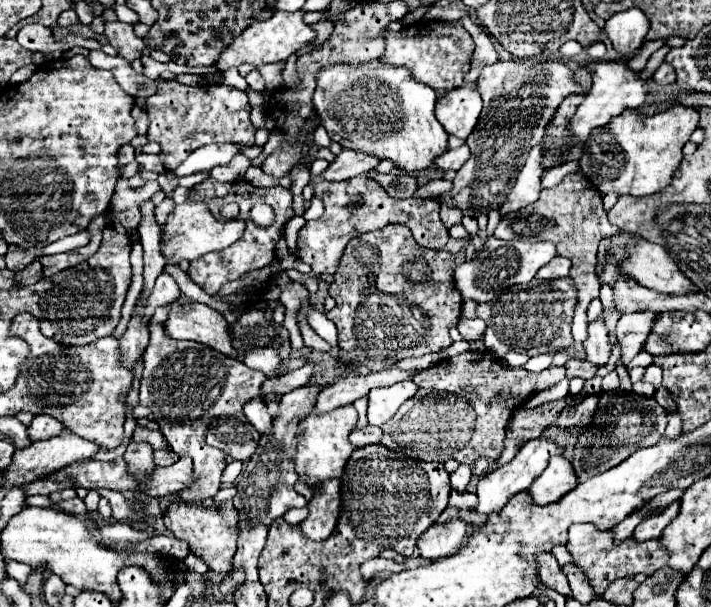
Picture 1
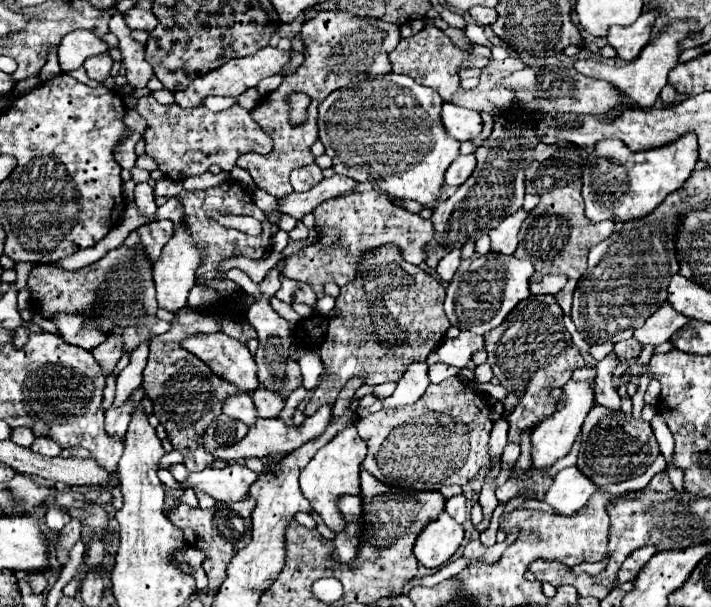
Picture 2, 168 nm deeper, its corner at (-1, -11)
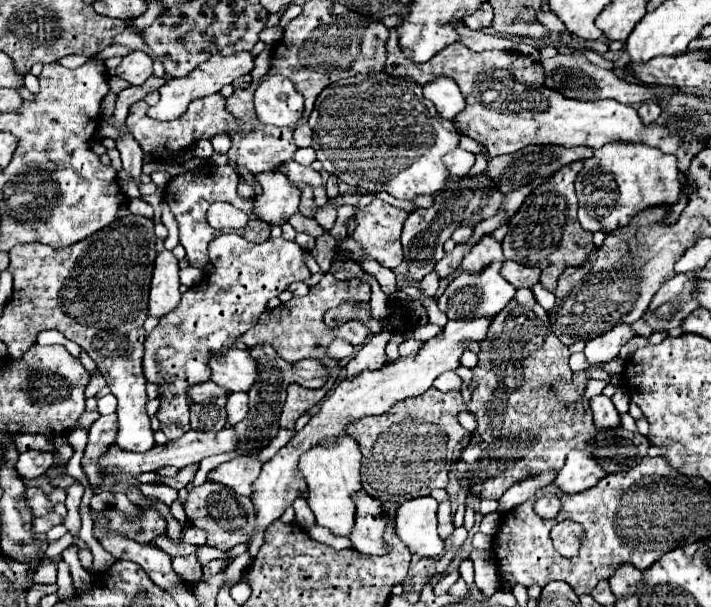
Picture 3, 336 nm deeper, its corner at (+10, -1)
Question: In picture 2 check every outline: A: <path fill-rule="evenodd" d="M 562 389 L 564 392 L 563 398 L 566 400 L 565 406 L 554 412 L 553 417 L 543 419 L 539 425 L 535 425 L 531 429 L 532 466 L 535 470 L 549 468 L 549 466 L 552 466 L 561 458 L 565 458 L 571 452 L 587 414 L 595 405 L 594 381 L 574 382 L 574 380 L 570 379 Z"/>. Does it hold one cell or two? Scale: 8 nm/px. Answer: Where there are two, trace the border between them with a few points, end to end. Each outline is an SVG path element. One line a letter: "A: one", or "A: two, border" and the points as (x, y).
A: one

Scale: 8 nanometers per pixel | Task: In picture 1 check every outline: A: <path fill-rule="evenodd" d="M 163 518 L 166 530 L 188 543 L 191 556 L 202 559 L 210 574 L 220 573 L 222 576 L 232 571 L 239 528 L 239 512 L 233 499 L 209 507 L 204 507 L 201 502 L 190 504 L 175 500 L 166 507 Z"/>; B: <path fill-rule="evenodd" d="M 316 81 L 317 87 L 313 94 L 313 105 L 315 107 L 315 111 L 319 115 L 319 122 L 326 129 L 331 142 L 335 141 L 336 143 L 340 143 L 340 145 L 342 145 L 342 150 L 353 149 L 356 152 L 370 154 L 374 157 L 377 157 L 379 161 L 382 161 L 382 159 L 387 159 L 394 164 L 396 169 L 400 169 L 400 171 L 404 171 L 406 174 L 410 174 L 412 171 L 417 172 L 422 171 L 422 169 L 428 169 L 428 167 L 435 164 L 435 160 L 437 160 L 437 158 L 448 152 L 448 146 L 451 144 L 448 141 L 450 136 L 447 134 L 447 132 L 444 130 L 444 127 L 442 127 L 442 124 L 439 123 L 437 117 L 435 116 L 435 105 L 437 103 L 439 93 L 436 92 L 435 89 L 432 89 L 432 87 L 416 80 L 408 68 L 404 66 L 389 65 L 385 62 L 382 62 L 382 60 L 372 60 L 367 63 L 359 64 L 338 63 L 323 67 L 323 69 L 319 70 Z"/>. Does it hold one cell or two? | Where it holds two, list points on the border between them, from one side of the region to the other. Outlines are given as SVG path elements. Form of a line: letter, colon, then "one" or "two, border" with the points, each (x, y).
A: one
B: one

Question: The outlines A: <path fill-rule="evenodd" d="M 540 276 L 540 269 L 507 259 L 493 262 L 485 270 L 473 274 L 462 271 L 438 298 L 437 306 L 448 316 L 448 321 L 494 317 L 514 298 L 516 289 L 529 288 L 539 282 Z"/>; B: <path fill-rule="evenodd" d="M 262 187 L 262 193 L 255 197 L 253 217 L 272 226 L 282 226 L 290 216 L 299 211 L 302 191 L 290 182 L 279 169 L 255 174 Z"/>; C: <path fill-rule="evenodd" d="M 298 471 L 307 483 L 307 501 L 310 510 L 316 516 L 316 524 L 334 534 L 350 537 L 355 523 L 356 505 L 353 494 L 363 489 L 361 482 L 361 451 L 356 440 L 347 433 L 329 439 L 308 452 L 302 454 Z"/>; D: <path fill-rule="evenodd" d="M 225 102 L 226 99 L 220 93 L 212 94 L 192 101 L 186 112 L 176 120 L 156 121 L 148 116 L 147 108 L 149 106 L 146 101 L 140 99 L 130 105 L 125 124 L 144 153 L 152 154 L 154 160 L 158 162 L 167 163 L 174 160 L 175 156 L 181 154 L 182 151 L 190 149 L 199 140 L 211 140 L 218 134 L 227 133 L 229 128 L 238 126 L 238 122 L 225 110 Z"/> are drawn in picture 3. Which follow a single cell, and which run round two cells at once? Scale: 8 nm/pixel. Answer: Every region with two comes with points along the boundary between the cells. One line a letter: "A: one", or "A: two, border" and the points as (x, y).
A: two, border (502, 261), (499, 273), (517, 288)
B: one
C: one
D: one

